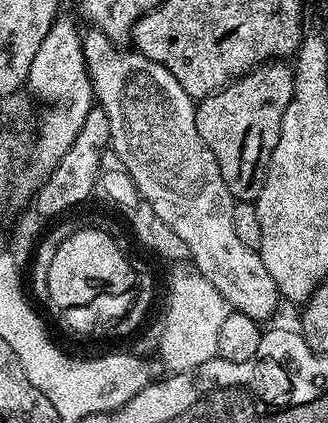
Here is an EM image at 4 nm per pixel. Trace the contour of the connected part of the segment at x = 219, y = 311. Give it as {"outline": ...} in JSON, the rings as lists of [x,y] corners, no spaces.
{"outline":[[[178,262],[170,272],[170,297],[166,300],[166,321],[162,324],[162,337],[158,352],[171,373],[187,372],[218,355],[220,325],[232,311],[230,303],[200,274],[193,263]]]}

